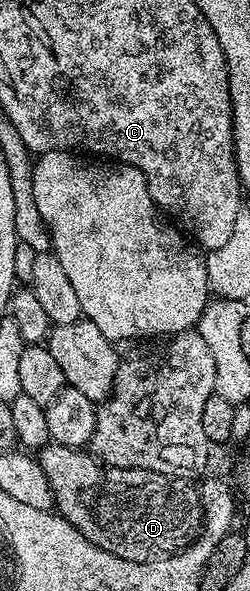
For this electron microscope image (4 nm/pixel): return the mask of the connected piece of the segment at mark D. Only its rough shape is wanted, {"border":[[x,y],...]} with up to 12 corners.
{"border":[[49,444],[54,506],[131,562],[185,550],[205,523],[191,481]]}

